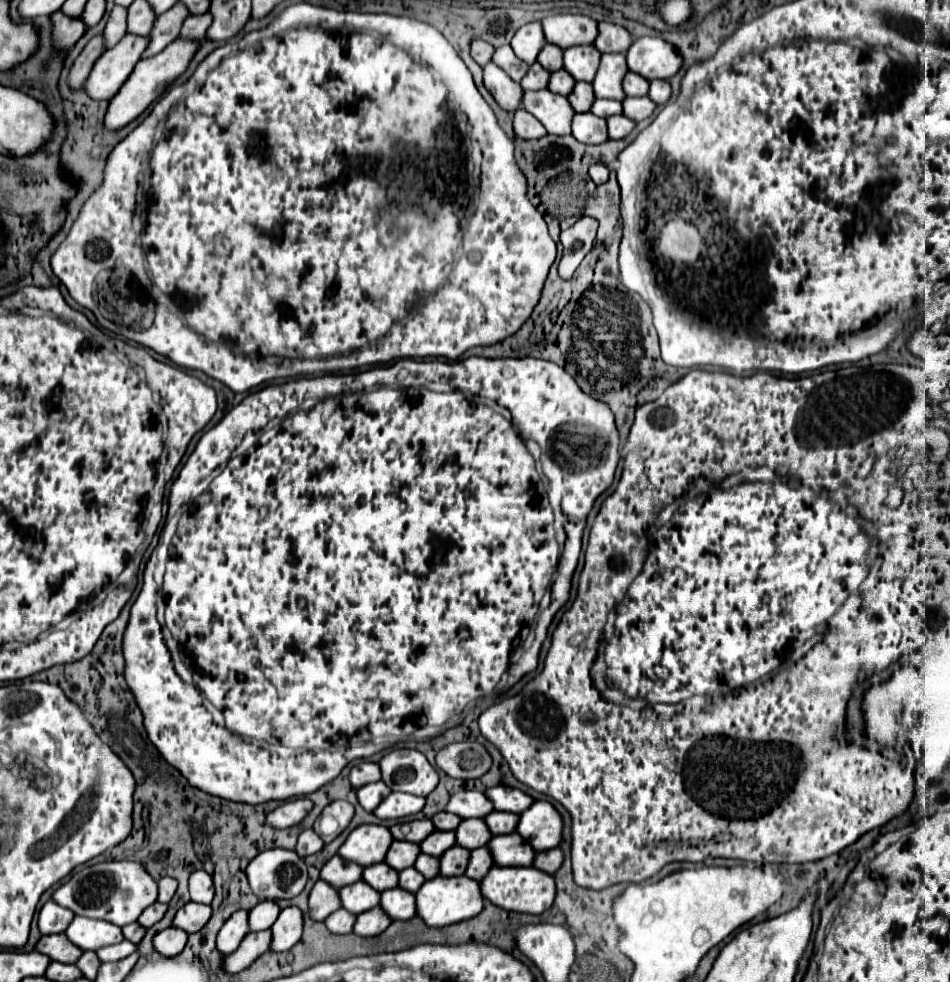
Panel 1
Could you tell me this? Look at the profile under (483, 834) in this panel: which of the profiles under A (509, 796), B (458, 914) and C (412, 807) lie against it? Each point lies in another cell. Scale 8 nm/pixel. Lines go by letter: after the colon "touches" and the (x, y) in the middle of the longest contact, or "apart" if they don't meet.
A: apart
B: apart
C: apart

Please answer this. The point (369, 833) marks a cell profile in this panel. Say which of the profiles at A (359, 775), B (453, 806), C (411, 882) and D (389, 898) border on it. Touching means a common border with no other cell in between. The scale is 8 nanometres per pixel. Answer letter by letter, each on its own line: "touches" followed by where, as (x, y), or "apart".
A: apart
B: apart
C: apart
D: apart

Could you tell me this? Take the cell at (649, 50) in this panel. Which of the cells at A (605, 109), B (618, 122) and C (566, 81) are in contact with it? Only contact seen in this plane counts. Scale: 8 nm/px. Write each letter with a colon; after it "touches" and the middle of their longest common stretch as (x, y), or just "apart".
A: apart
B: apart
C: apart

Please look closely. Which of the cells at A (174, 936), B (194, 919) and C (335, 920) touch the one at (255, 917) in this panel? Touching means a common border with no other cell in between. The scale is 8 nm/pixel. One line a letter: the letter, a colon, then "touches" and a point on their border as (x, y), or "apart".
A: apart
B: apart
C: apart

